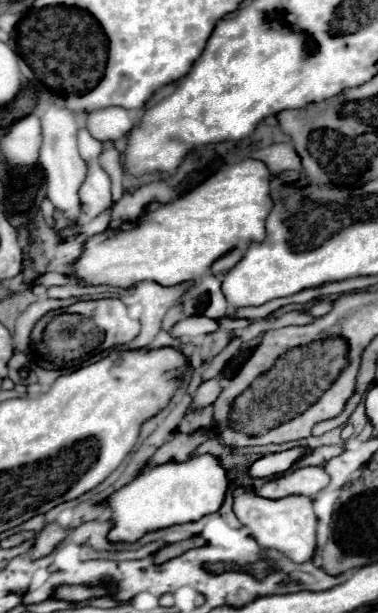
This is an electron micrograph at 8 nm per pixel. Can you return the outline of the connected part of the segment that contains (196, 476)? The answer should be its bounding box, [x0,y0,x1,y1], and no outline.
[106,455,228,543]

